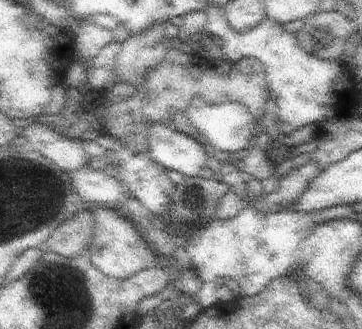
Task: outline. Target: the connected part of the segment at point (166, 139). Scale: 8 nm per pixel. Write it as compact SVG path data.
M152 123L147 135L147 146L149 149L146 155L167 167L168 170L176 170L188 177L198 177L200 171L207 167L206 161L208 161L209 155L205 147L197 139L180 133L166 124Z

